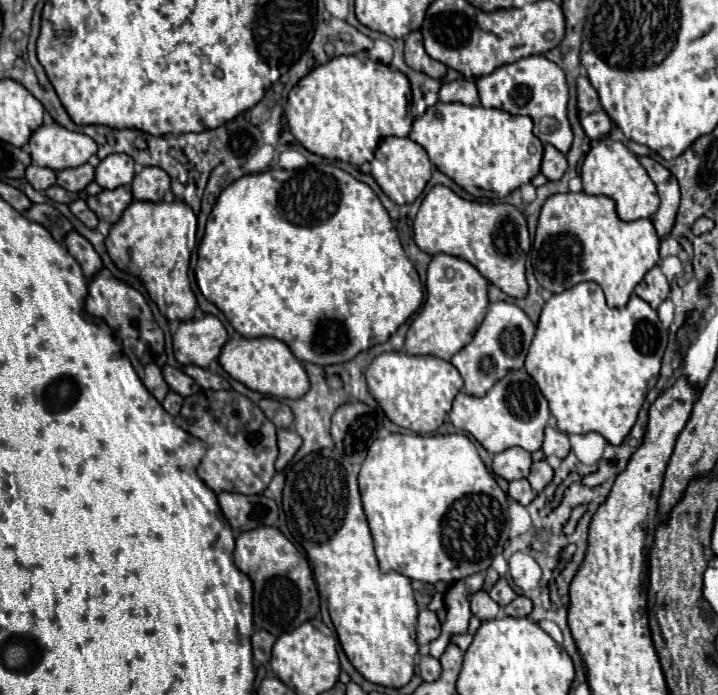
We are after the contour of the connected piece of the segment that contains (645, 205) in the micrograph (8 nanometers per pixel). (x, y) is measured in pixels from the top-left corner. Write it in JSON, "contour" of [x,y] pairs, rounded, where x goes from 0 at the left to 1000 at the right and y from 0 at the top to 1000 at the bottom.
{"contour":[[[843,197],[831,209],[826,209],[809,237],[809,258],[812,275],[818,281],[845,281],[857,289],[865,318],[907,315],[918,301],[918,281],[909,260],[904,258],[890,229],[879,217],[873,217],[865,203],[851,203],[848,197]]]}

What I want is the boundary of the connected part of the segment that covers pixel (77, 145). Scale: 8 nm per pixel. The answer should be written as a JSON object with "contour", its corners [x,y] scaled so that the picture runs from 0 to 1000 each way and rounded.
{"contour":[[[79,177],[54,183],[40,200],[40,223],[46,235],[74,246],[110,240],[132,220],[135,209],[127,197],[93,188]]]}

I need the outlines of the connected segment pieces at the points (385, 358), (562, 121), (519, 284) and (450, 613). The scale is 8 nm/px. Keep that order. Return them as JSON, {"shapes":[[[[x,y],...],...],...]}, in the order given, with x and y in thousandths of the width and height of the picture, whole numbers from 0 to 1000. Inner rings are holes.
{"shapes":[[[[531,508],[511,531],[511,557],[550,612],[592,626],[609,620],[617,612],[634,568],[645,557],[645,545],[625,519],[600,511],[581,514],[567,508]]],[[[740,79],[731,85],[723,85],[712,94],[701,94],[689,99],[687,105],[664,114],[664,128],[670,140],[673,154],[689,154],[701,157],[714,165],[737,165],[745,177],[745,194],[753,200],[753,206],[765,206],[773,214],[779,214],[784,223],[792,220],[798,191],[790,174],[790,117],[787,105],[756,79]],[[756,168],[765,168],[765,177],[753,177]]],[[[606,266],[589,286],[575,321],[575,341],[586,361],[597,367],[623,364],[653,376],[667,393],[714,430],[728,430],[737,419],[731,401],[731,373],[740,358],[731,312],[714,295],[687,295],[650,289],[620,266]]],[[[673,824],[653,827],[648,833],[639,833],[628,842],[625,853],[620,856],[620,871],[623,871],[623,891],[614,902],[614,914],[597,925],[597,942],[611,948],[620,937],[620,931],[628,925],[631,914],[645,914],[650,911],[650,899],[656,891],[656,876],[648,862],[645,847],[670,847],[673,842]]]]}

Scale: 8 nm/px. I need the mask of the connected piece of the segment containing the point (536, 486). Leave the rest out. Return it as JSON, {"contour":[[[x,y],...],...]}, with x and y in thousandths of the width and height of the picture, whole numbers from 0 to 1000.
{"contour":[[[753,660],[753,663],[745,663],[745,666],[740,669],[740,681],[737,681],[734,692],[740,695],[740,704],[742,704],[745,709],[753,709],[753,706],[767,695],[770,683],[773,683],[773,678],[770,678],[770,672],[762,666],[762,660]]]}

